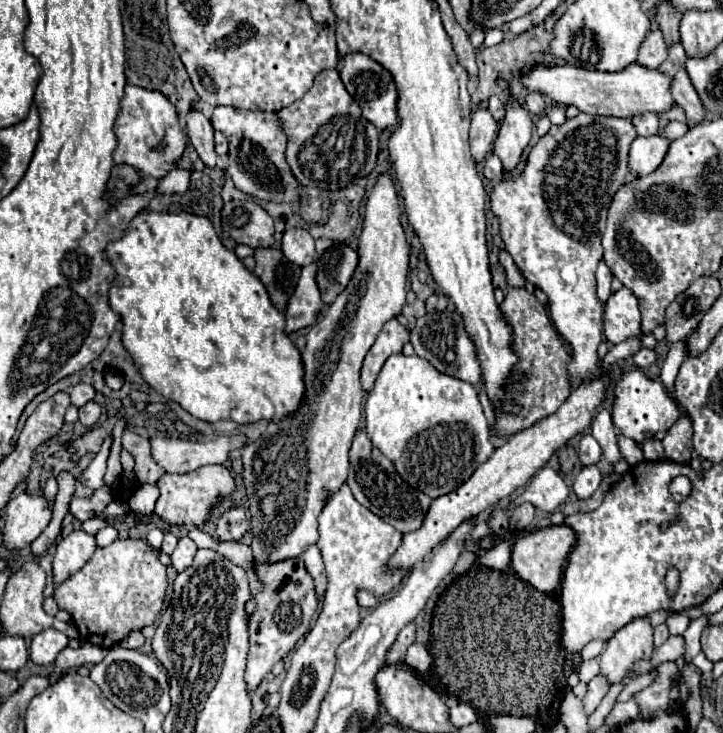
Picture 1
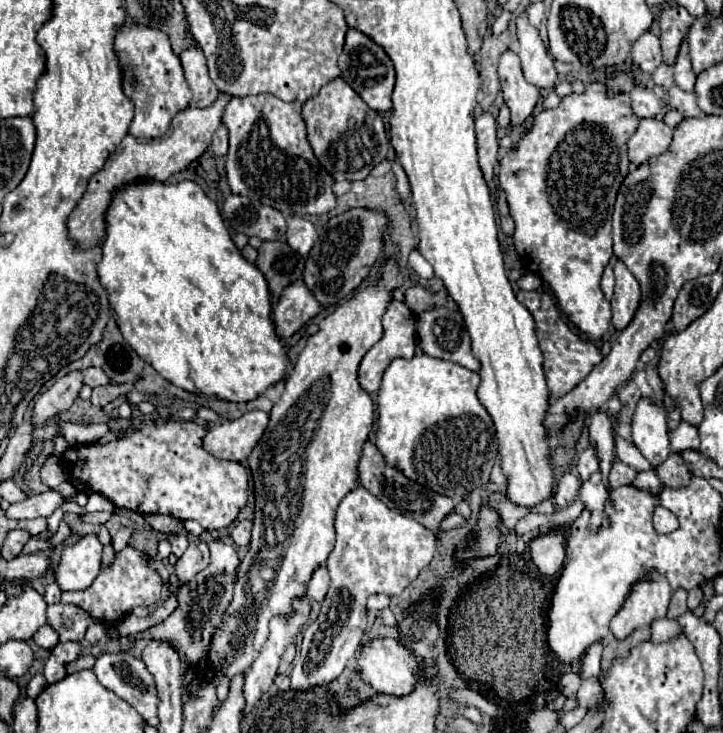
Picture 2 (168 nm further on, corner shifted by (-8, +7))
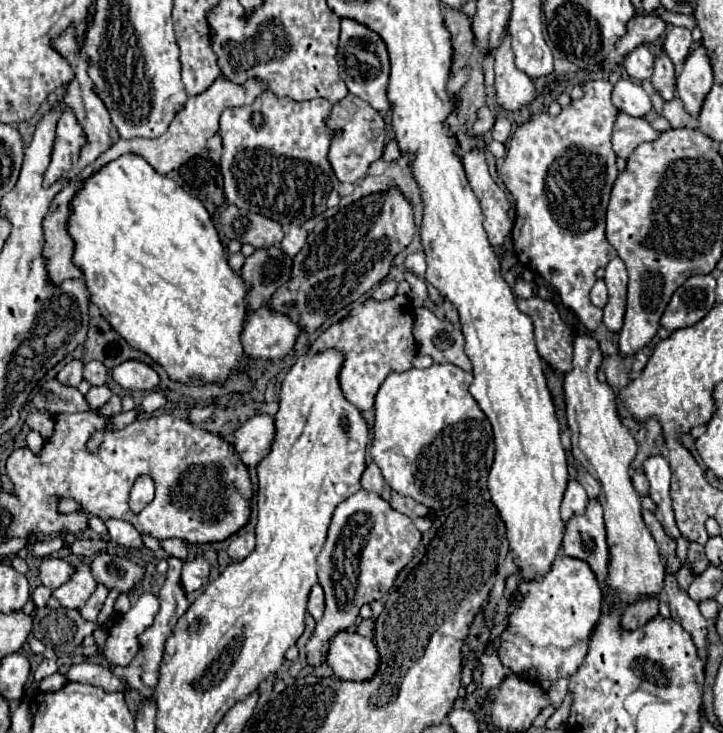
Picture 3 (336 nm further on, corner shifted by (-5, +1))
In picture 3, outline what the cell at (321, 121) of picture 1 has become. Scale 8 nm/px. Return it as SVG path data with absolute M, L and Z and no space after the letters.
M347 94L347 98L333 104L325 126L333 132L329 146L329 162L339 182L357 182L365 178L369 166L383 156L385 148L385 122L377 110L373 110L361 98Z

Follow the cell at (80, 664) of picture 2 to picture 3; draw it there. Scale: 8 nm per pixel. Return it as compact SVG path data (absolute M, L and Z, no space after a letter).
M56 672L55 674L45 678L39 684L39 689L42 692L57 691L67 684L67 679L64 674Z

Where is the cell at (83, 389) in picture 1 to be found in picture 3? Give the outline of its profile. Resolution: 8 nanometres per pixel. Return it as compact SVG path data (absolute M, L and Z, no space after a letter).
M93 360L89 364L85 364L85 370L83 370L83 378L91 384L91 386L103 386L105 384L105 378L107 378L107 370L101 362Z

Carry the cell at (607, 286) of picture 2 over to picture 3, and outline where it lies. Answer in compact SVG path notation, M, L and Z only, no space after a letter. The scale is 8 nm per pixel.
M597 280L595 282L595 286L593 286L593 290L591 290L591 302L597 306L597 308L605 308L605 304L607 304L607 286L605 286L605 282L603 280Z

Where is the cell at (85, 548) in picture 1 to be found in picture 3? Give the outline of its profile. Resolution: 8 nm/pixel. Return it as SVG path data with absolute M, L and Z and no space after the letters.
M79 562L75 564L75 572L71 574L71 578L63 586L53 590L53 596L61 602L61 606L79 610L85 606L85 602L95 592L95 588L97 588L97 582L91 574L89 564Z

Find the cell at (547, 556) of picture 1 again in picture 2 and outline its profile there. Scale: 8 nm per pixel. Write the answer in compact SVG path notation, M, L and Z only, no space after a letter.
M552 530L530 542L532 560L540 568L542 574L552 576L562 568L566 558L564 542L566 542L566 532L562 530Z

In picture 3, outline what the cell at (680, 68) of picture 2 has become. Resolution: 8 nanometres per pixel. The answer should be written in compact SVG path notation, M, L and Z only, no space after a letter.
M669 28L667 36L665 36L665 52L669 54L671 62L675 64L675 74L679 76L683 70L683 62L691 50L691 32L687 28Z

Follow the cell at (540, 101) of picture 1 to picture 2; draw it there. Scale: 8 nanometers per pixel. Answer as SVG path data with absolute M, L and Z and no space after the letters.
M524 10L516 18L516 26L518 26L518 40L520 40L518 56L522 60L524 78L538 88L552 88L556 80L554 58L552 54L548 54L538 28L530 24L528 10Z

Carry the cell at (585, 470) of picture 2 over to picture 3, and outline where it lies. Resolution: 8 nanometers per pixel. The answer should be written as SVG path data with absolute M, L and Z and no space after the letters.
M583 472L583 474L579 476L579 482L581 482L581 486L587 490L589 498L597 498L597 496L599 496L599 482L597 482L589 472Z

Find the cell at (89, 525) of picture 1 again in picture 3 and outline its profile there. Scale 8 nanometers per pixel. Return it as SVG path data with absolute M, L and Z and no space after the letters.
M73 360L69 362L59 374L57 374L57 380L63 382L63 386L79 386L81 380L83 380L83 362L81 360Z

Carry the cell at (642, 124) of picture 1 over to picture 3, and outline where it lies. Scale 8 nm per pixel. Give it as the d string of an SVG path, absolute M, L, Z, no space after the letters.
M619 80L613 88L613 104L629 114L629 116L639 116L643 118L647 112L653 110L651 98L647 96L647 92L635 84L633 80Z

